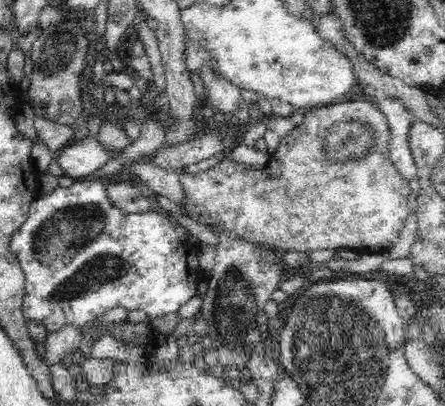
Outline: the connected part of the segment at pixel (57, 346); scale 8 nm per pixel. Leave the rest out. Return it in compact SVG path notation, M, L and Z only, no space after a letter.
M64 324L59 330L50 332L43 341L45 359L50 365L61 363L63 357L72 357L83 337L83 327Z

